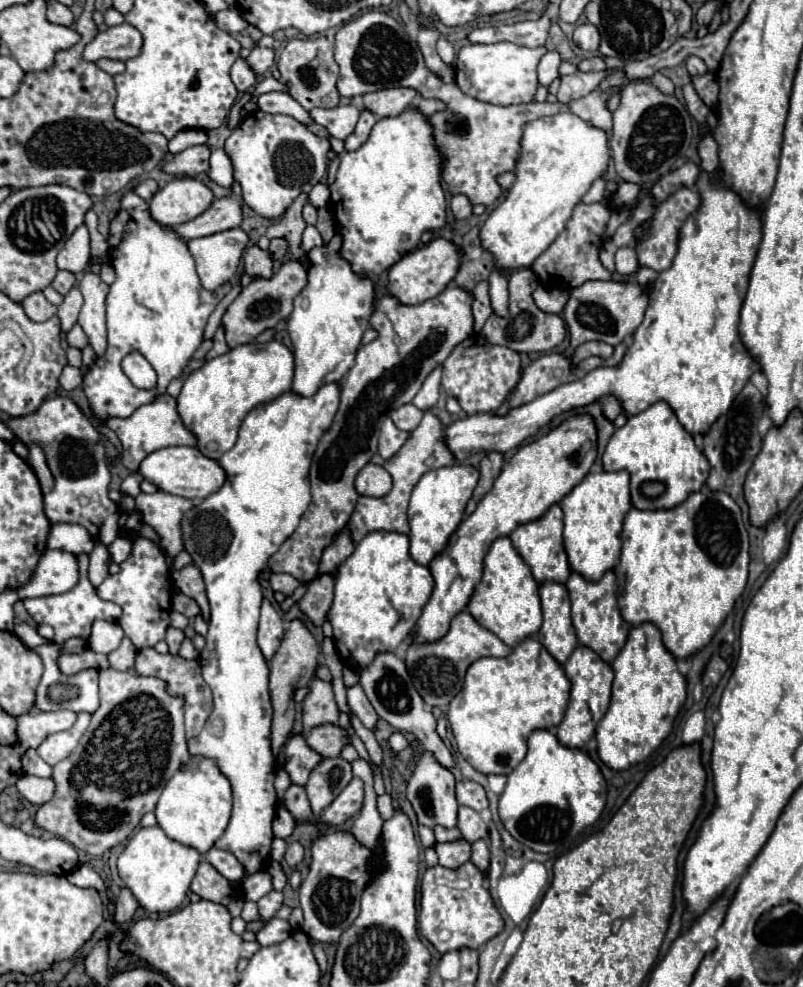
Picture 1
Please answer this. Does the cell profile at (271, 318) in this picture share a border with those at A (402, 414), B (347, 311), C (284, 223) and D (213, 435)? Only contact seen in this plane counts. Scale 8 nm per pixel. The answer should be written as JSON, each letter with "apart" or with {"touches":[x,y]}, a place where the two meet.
{"A":"apart","B":{"touches":[299,292]},"C":{"touches":[299,261]},"D":{"touches":[242,344]}}

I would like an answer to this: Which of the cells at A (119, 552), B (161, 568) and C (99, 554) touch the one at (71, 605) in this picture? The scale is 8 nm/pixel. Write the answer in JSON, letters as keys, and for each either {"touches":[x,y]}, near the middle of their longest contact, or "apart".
{"A":"apart","B":{"touches":[111,601]},"C":{"touches":[87,574]}}

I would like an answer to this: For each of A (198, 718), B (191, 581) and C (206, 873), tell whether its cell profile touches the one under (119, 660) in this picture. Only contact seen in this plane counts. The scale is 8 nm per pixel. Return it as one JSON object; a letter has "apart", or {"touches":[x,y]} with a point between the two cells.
{"A":{"touches":[134,659]},"B":"apart","C":"apart"}

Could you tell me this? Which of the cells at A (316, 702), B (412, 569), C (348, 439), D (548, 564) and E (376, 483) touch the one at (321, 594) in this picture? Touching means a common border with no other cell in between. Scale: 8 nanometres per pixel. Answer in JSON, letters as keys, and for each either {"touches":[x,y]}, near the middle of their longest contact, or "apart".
{"A":"apart","B":{"touches":[332,597]},"C":{"touches":[313,578]},"D":"apart","E":"apart"}

